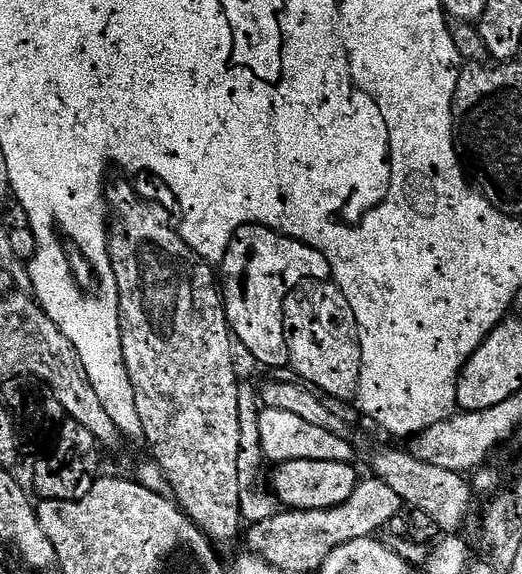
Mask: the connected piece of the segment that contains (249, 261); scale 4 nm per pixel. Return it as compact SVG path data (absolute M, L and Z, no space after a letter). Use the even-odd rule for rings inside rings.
M244 226L225 253L221 265L225 314L236 341L253 353L257 362L265 366L285 366L289 361L289 336L285 311L293 289L310 280L330 277L329 262L321 251L272 230L269 226Z

